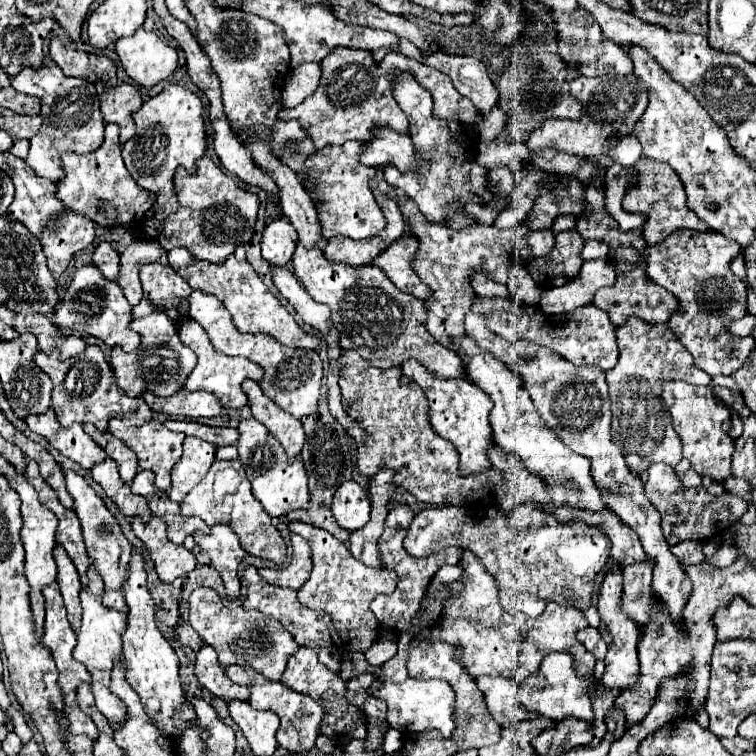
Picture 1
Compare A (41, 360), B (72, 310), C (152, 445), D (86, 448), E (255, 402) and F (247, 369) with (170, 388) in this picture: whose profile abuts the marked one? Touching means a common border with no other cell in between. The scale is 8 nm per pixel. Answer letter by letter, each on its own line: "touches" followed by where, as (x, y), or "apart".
A: touches (120, 385)
B: touches (134, 331)
C: apart
D: apart
E: apart
F: touches (192, 351)

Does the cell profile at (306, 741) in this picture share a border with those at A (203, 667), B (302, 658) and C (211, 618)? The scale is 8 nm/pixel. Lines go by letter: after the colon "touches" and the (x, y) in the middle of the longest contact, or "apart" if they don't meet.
A: touches (238, 683)
B: touches (312, 699)
C: touches (254, 669)

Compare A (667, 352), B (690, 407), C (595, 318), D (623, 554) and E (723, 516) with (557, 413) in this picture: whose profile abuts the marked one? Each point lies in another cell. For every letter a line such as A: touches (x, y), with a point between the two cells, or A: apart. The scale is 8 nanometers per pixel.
A: touches (610, 431)
B: apart
C: touches (567, 360)
D: touches (632, 529)
E: touches (656, 511)

